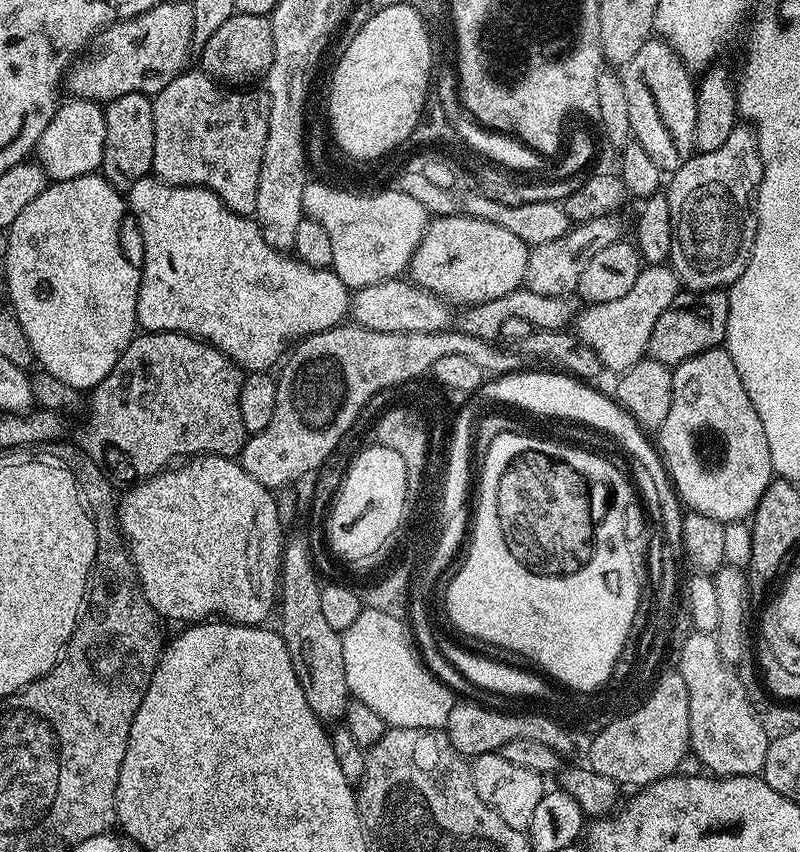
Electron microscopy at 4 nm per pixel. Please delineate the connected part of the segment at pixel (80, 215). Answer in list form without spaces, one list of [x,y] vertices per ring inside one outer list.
[[[73,174],[68,180],[49,183],[48,187],[42,190],[42,194],[38,194],[38,198],[34,198],[34,202],[30,202],[30,206],[26,206],[26,210],[22,210],[22,214],[18,214],[18,218],[14,218],[12,227],[6,233],[8,249],[2,258],[2,264],[4,264],[4,280],[8,283],[8,300],[12,303],[8,303],[10,311],[21,324],[22,330],[25,331],[29,346],[32,347],[35,363],[43,371],[58,378],[58,382],[66,382],[66,386],[91,390],[98,386],[98,382],[102,382],[102,378],[106,378],[106,374],[110,374],[110,370],[114,370],[118,358],[138,334],[136,307],[138,306],[138,290],[142,272],[137,265],[135,268],[128,261],[128,256],[124,253],[123,246],[120,245],[120,223],[123,222],[124,216],[126,220],[126,200],[121,189],[117,188],[115,184],[111,184],[103,174],[80,175],[84,174]]]

